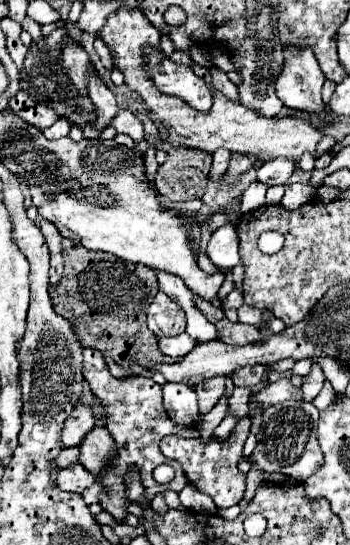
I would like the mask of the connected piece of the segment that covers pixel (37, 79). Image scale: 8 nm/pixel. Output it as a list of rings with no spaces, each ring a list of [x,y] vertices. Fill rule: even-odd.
[[[38,37],[38,39],[32,39],[32,43],[28,45],[24,69],[20,71],[20,89],[26,91],[36,103],[52,107],[58,117],[66,117],[76,127],[80,127],[84,133],[84,139],[98,139],[102,129],[96,127],[98,115],[96,115],[94,103],[90,101],[88,95],[80,95],[78,91],[74,91],[70,77],[66,75],[66,71],[62,71],[62,47],[56,45],[54,49],[48,49],[44,41],[46,37]]]

